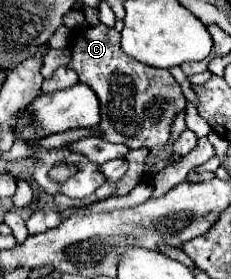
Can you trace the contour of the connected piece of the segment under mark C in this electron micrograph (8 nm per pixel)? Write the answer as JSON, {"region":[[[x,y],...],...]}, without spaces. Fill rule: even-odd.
{"region":[[[103,23],[95,27],[71,29],[69,33],[71,61],[69,67],[79,75],[79,83],[89,85],[101,103],[101,139],[123,143],[129,149],[165,145],[171,139],[173,119],[185,111],[187,99],[181,85],[167,69],[147,67],[121,51],[121,33]]]}

